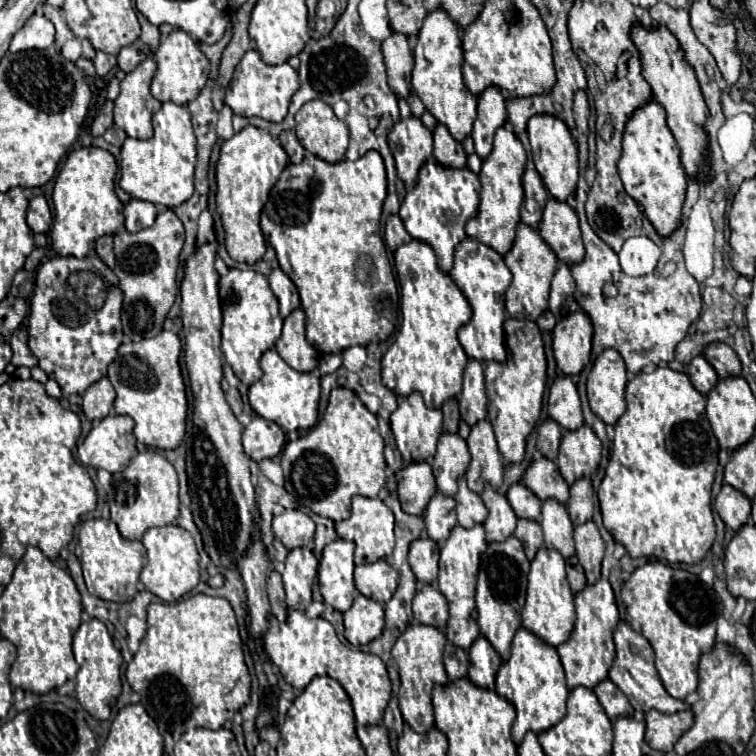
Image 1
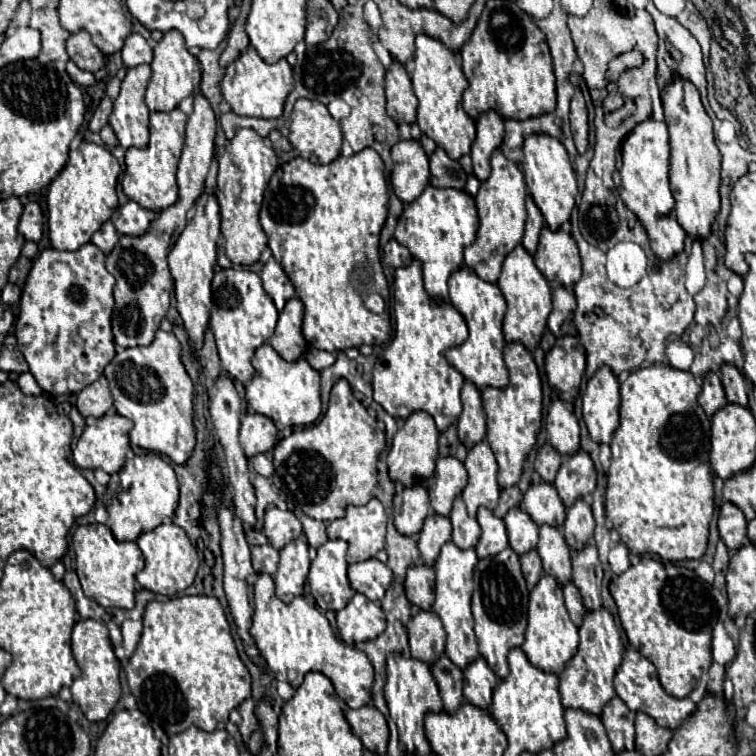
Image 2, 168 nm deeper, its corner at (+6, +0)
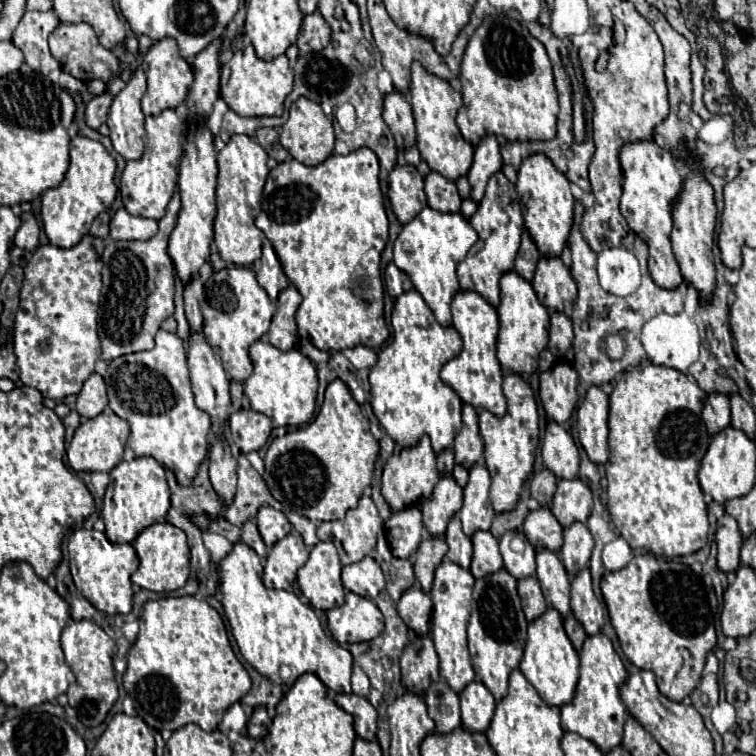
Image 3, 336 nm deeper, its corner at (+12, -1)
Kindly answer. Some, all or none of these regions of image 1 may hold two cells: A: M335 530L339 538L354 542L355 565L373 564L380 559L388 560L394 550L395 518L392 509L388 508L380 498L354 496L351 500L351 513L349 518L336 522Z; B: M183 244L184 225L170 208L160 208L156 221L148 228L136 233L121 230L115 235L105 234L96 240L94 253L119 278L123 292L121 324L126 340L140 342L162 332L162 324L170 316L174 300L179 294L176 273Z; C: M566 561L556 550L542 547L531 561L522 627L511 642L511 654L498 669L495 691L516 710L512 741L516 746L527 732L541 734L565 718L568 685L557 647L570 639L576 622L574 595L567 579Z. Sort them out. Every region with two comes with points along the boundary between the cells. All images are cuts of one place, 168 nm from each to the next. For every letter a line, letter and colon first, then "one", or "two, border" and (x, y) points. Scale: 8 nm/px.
A: one
B: two, border (114, 235), (112, 240), (112, 249), (115, 257), (113, 268)
C: two, border (523, 627), (549, 645), (556, 647)

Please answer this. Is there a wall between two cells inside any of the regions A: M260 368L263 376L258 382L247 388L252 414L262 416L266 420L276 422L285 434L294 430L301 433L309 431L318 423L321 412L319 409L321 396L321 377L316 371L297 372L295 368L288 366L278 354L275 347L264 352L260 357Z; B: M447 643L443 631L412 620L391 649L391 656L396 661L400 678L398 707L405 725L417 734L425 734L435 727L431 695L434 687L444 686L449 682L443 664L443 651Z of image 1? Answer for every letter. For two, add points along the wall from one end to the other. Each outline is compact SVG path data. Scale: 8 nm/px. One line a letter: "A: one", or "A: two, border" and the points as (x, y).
A: one
B: one

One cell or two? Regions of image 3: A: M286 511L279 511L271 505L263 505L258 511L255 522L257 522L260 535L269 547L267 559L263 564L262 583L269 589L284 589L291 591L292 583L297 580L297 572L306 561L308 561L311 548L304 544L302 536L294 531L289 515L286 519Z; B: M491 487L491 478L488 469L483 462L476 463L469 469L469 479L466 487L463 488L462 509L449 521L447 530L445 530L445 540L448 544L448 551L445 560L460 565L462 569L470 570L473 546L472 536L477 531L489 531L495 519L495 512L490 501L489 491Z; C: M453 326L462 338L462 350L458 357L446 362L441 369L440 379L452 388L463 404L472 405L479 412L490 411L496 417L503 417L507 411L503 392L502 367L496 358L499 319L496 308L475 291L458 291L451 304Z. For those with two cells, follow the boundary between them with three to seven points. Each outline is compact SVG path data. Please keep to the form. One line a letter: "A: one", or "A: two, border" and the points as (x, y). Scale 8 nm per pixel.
A: two, border (293, 531), (291, 530), (269, 548)
B: two, border (457, 516), (461, 528), (471, 537)
C: one

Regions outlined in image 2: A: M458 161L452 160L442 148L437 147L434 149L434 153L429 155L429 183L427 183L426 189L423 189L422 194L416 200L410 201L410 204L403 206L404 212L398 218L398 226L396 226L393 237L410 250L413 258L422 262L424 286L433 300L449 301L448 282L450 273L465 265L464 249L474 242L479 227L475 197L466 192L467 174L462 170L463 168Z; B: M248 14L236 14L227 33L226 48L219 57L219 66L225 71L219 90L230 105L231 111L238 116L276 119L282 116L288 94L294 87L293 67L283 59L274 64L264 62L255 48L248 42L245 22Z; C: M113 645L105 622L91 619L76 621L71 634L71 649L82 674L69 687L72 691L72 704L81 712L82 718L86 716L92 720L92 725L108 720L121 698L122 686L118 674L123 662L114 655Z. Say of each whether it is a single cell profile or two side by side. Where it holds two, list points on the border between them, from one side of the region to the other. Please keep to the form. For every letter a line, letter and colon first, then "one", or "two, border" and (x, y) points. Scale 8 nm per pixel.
A: two, border (428, 183), (435, 187), (464, 189)
B: two, border (249, 45), (236, 57), (223, 69)
C: one

